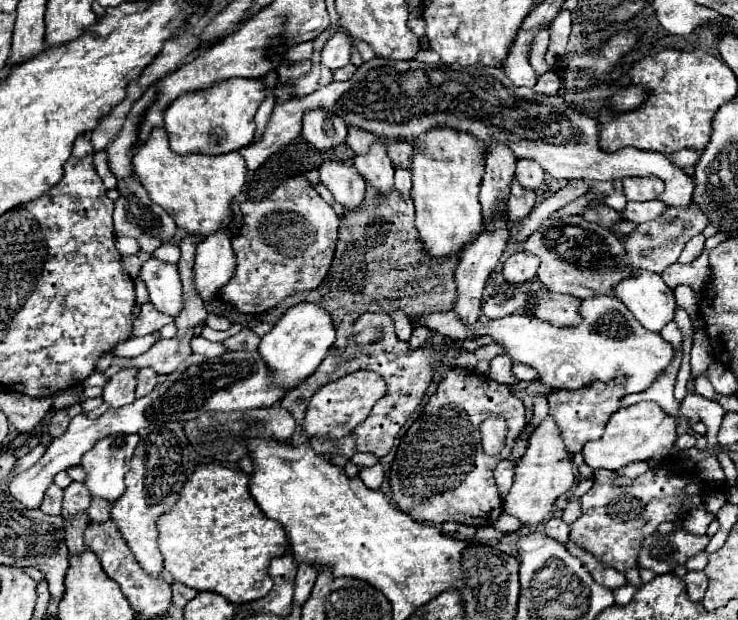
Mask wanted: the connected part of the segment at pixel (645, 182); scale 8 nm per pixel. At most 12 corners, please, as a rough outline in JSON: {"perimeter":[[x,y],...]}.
{"perimeter":[[659,177],[623,179],[625,197],[653,201],[665,189]]}

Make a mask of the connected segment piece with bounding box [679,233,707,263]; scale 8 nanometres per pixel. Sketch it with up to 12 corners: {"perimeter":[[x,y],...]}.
{"perimeter":[[699,233],[693,237],[681,257],[679,263],[695,261],[703,247],[705,247],[705,235]]}

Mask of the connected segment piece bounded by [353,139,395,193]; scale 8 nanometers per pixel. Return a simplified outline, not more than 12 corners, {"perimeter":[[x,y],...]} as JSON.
{"perimeter":[[385,139],[355,155],[363,179],[379,193],[393,189]]}

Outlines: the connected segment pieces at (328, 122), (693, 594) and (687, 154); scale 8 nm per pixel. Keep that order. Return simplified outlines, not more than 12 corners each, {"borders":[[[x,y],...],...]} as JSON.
{"borders":[[[327,109],[303,117],[303,137],[319,151],[345,143],[347,125]],[[703,571],[685,575],[687,593],[693,601],[701,601],[709,577]],[[693,149],[667,155],[675,167],[691,167],[697,163]]]}

